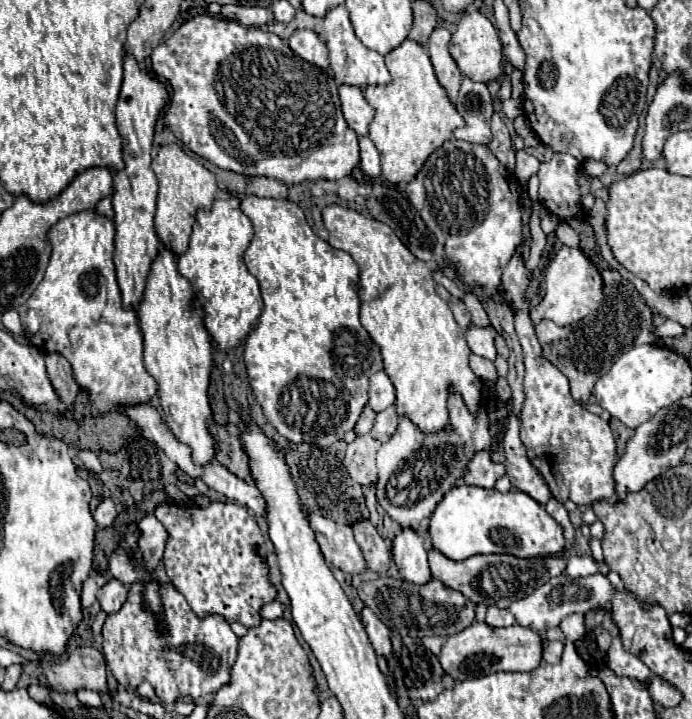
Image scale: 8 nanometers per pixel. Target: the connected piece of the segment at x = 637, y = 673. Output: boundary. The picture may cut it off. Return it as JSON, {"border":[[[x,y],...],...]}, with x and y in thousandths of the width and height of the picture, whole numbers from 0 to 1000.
{"border":[[[886,887],[883,901],[877,907],[877,921],[880,921],[880,929],[892,940],[909,940],[909,943],[915,943],[915,946],[921,946],[926,951],[935,949],[938,940],[941,940],[941,932],[923,915],[918,915],[915,910],[900,904],[895,887]]]}

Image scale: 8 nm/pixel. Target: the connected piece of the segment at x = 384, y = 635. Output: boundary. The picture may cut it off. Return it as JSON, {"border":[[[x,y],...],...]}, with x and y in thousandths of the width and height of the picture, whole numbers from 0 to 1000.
{"border":[[[527,846],[522,851],[522,862],[525,862],[525,871],[527,871],[530,882],[533,882],[533,890],[536,890],[539,901],[542,901],[542,907],[548,912],[562,912],[565,904],[568,904],[565,901],[565,876],[533,846]]]}

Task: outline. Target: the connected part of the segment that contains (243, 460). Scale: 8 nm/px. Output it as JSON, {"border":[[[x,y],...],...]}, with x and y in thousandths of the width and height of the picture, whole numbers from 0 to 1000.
{"border":[[[302,587],[302,601],[316,615],[314,643],[322,645],[340,662],[363,673],[366,665],[360,656],[360,637],[354,634],[354,626],[348,623],[348,595],[342,590],[316,592],[311,587]]]}

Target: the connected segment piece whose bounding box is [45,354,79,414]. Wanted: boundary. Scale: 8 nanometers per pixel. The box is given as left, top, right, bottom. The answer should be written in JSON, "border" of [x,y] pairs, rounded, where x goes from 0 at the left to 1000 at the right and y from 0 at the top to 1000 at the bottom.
{"border":[[[65,492],[65,506],[68,506],[68,523],[82,551],[97,565],[91,576],[105,573],[105,559],[108,559],[108,551],[114,548],[114,537],[105,529],[103,506],[88,492]]]}

